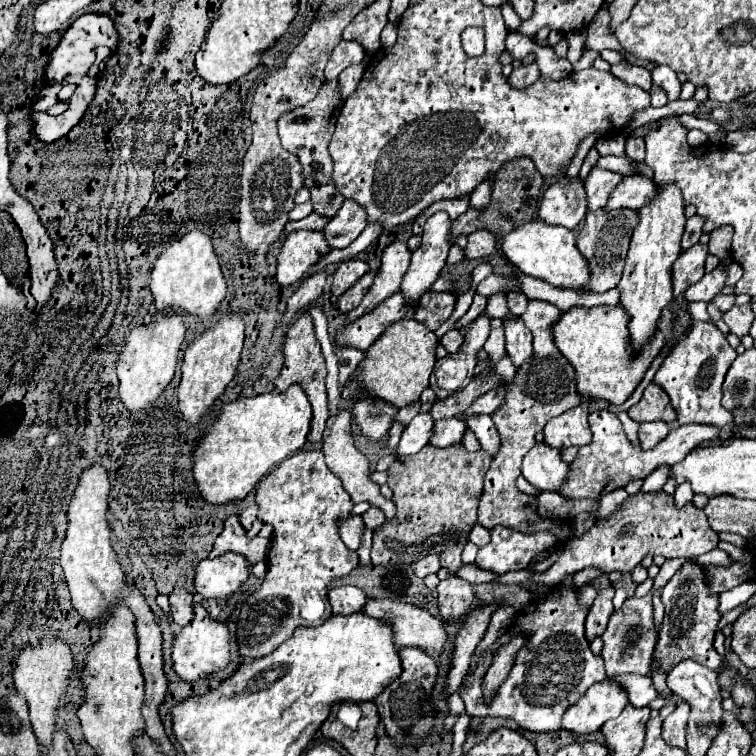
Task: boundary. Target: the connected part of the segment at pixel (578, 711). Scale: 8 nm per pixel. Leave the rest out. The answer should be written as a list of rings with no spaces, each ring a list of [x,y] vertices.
[[[604,680],[588,688],[588,692],[564,712],[560,728],[576,734],[592,734],[600,730],[604,722],[616,718],[626,704],[624,690],[618,684]]]

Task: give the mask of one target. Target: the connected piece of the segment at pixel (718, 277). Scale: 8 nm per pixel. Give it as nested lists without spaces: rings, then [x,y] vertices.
[[[720,264],[718,268],[708,272],[700,282],[692,284],[684,292],[684,298],[688,302],[710,302],[724,288],[724,280],[726,280],[726,272],[722,270],[722,264]]]

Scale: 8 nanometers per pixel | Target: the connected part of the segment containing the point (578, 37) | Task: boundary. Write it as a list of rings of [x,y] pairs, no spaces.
[[[580,30],[580,32],[568,32],[564,34],[564,38],[568,40],[568,54],[566,58],[574,64],[580,56],[582,56],[582,50],[584,50],[584,42],[586,42],[586,30]]]

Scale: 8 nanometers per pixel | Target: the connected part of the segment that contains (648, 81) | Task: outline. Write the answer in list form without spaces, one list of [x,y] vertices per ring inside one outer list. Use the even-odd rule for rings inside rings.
[[[618,62],[610,68],[610,74],[614,74],[616,78],[620,78],[622,82],[626,84],[636,84],[644,90],[650,90],[652,86],[652,78],[650,78],[650,72],[646,68],[640,68],[640,66],[632,66],[628,62]]]

